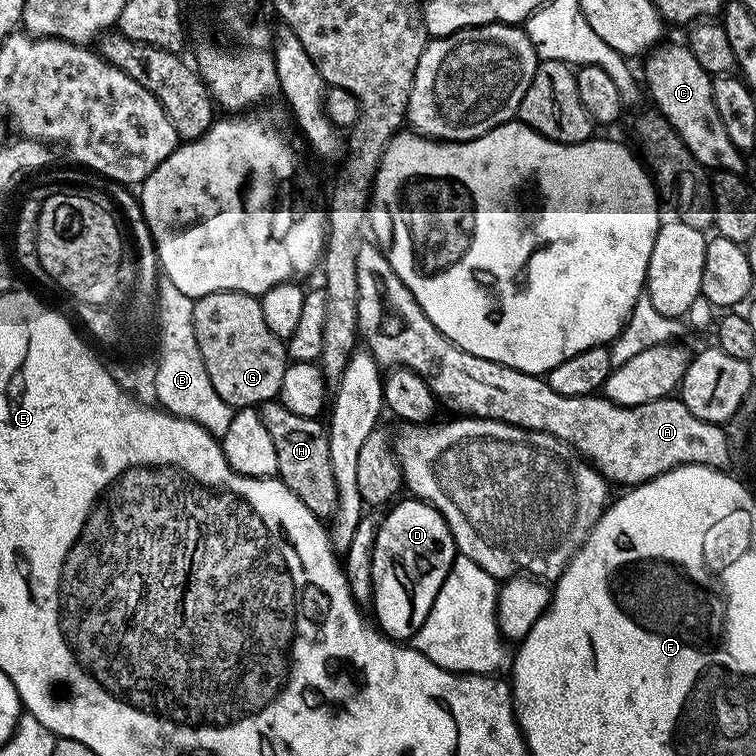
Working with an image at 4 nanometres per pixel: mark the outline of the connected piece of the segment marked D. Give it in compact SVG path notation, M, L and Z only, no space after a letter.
M407 499L393 503L387 509L388 514L380 520L372 555L371 607L376 608L375 623L385 636L397 642L411 641L422 622L426 622L426 614L430 614L430 606L434 606L434 598L438 598L438 590L458 555L448 523L442 518L440 511L425 500Z

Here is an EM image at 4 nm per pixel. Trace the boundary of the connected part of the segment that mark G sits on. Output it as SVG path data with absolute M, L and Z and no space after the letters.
M222 290L214 294L195 297L193 306L194 335L198 349L202 354L210 383L218 392L218 397L228 403L234 410L256 408L267 400L275 400L282 390L282 378L289 366L288 349L285 341L266 326L266 318L262 315L262 306L257 297L245 292Z

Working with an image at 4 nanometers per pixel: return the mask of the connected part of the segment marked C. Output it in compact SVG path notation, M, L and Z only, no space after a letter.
M664 42L647 53L644 62L644 80L656 103L653 104L655 111L664 115L682 142L686 142L697 165L704 167L705 164L711 170L743 173L745 153L739 152L734 142L730 142L730 134L726 134L726 126L722 126L722 118L718 118L718 106L714 106L712 97L712 77L698 66L698 58L694 58L683 43Z

